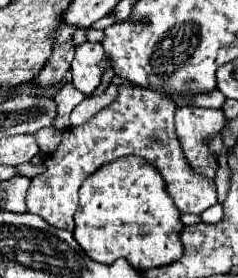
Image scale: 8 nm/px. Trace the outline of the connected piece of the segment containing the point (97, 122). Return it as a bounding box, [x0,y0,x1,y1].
[27,86,217,232]

